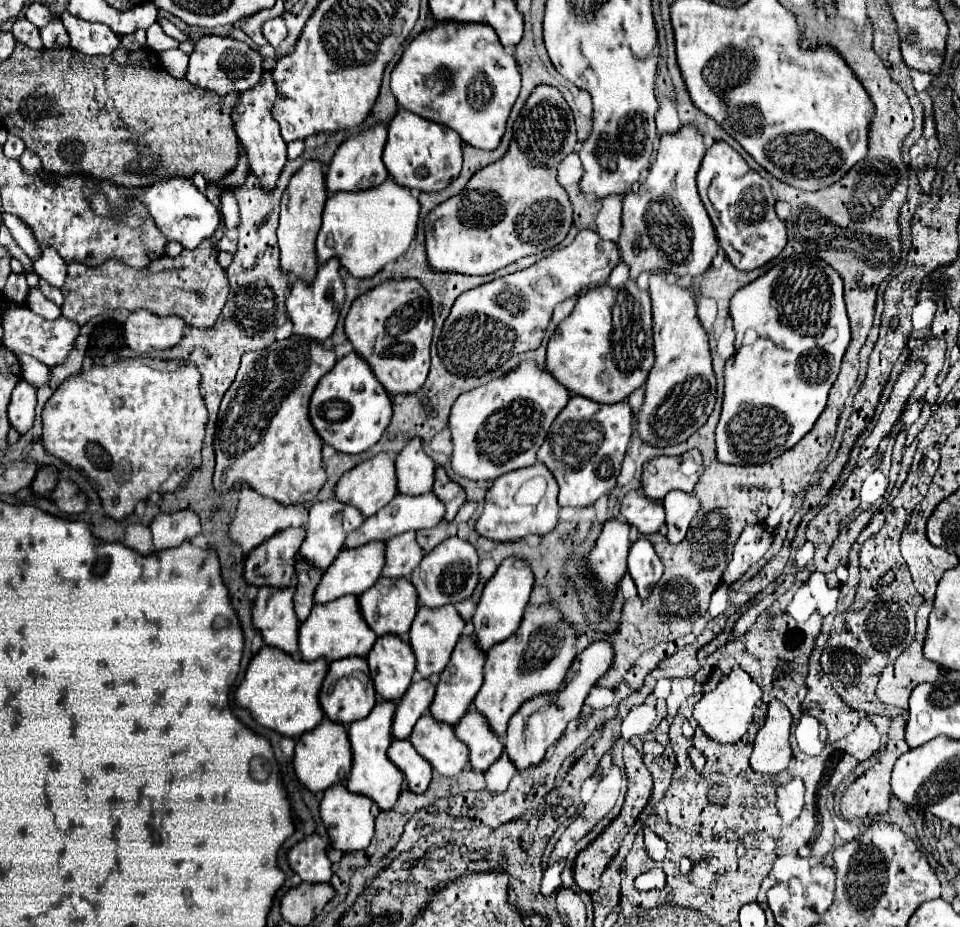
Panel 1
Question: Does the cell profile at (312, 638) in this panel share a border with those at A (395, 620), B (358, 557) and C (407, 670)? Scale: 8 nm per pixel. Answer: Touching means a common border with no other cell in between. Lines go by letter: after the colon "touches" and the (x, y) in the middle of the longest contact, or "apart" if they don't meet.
A: touches (363, 618)
B: touches (334, 599)
C: touches (371, 647)

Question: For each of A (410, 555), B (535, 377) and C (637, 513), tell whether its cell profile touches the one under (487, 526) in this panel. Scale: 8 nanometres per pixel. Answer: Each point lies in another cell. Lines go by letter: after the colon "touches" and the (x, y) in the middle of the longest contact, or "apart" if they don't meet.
A: apart
B: touches (512, 470)
C: apart

